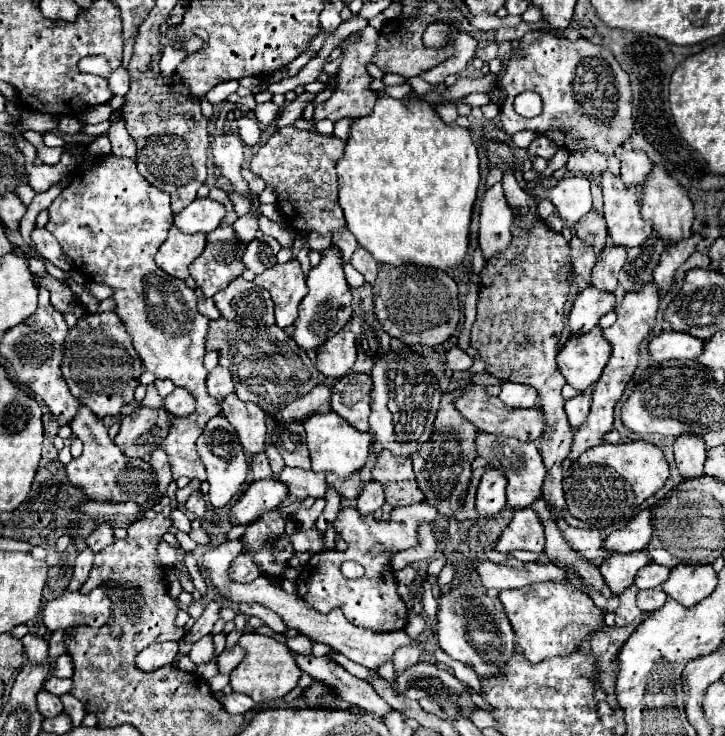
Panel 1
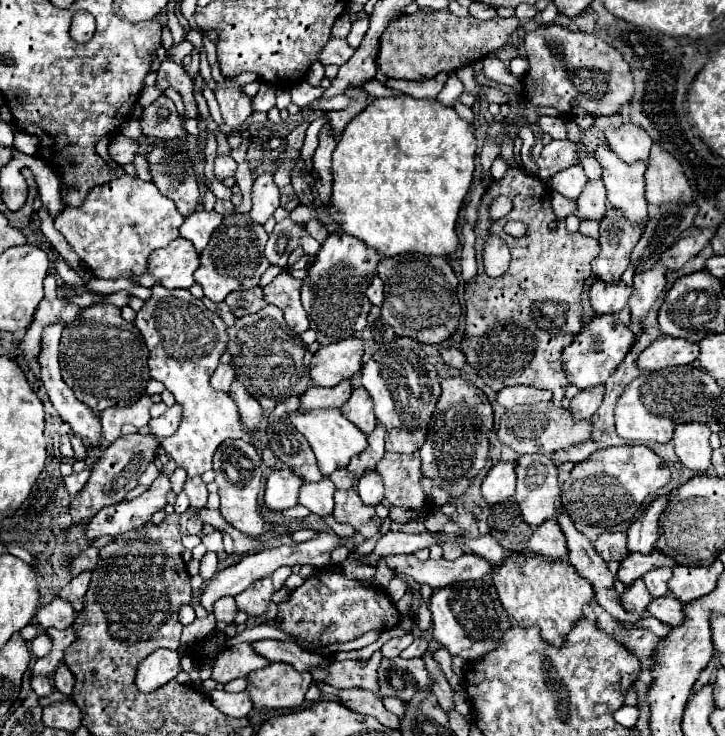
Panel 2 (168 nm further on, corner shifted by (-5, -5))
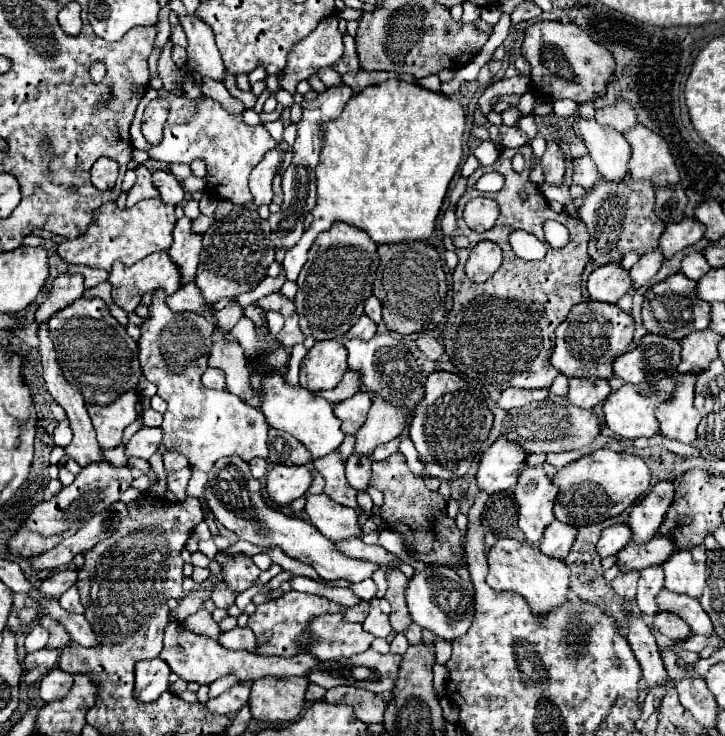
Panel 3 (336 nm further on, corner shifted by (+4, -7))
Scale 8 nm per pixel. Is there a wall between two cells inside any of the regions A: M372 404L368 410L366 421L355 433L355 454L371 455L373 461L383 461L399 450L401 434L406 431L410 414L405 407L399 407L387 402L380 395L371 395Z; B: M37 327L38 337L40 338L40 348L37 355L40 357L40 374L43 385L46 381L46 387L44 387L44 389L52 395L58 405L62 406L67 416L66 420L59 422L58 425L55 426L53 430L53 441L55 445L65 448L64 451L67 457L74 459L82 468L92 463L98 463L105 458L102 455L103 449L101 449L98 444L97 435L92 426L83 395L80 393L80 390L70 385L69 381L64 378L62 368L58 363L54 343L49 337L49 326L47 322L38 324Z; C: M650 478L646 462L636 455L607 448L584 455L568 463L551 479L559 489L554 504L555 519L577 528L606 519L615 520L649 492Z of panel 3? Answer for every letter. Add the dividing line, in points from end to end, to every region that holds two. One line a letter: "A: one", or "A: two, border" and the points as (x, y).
A: two, border (400, 436), (383, 442), (372, 454)
B: two, border (67, 419), (73, 437), (65, 448)
C: one

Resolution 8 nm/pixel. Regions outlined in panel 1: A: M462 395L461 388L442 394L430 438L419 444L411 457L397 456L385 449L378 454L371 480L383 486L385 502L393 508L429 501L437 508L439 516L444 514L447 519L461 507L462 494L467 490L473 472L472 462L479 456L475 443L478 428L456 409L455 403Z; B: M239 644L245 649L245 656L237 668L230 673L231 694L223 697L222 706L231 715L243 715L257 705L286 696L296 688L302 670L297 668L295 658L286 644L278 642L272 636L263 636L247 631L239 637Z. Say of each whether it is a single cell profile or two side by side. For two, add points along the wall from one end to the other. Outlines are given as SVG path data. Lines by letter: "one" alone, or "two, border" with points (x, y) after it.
A: two, border (411, 457), (412, 471), (415, 475), (417, 487), (425, 500)
B: two, border (234, 692), (245, 693), (256, 705)

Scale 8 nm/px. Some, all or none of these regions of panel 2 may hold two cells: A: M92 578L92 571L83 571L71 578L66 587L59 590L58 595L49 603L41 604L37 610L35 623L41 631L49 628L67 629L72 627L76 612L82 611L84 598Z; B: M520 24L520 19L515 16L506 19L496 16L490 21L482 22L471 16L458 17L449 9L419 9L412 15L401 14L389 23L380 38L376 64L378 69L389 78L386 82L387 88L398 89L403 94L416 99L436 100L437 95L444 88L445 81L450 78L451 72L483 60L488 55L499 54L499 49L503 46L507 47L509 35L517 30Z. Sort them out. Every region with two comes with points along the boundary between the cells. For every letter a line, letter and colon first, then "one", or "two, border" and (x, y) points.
A: two, border (56, 595), (66, 600), (76, 611)
B: two, border (450, 72), (441, 71), (432, 77), (420, 80), (389, 78)

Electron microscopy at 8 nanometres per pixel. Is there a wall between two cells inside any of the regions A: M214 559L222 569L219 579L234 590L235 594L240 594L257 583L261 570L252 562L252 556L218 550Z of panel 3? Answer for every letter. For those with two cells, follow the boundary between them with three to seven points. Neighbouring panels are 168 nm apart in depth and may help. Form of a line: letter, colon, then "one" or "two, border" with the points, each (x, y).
A: one

